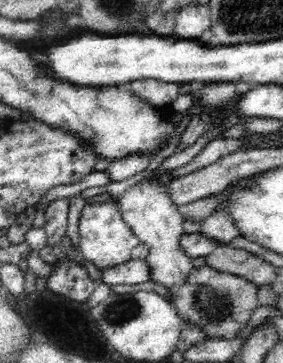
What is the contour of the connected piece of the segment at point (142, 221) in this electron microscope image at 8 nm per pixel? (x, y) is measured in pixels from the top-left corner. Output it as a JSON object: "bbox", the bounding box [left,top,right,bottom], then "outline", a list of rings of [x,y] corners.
{"bbox":[117,176,194,291],"outline":[[[152,176],[147,181],[141,180],[131,185],[117,202],[122,218],[133,230],[138,241],[149,249],[149,256],[145,259],[149,268],[149,281],[164,285],[172,291],[173,288],[179,288],[188,280],[189,273],[193,271],[194,266],[191,258],[181,250],[180,240],[185,233],[182,228],[184,219],[179,213],[179,206],[165,192],[169,182],[171,179],[167,179],[166,176],[164,178]]]}

